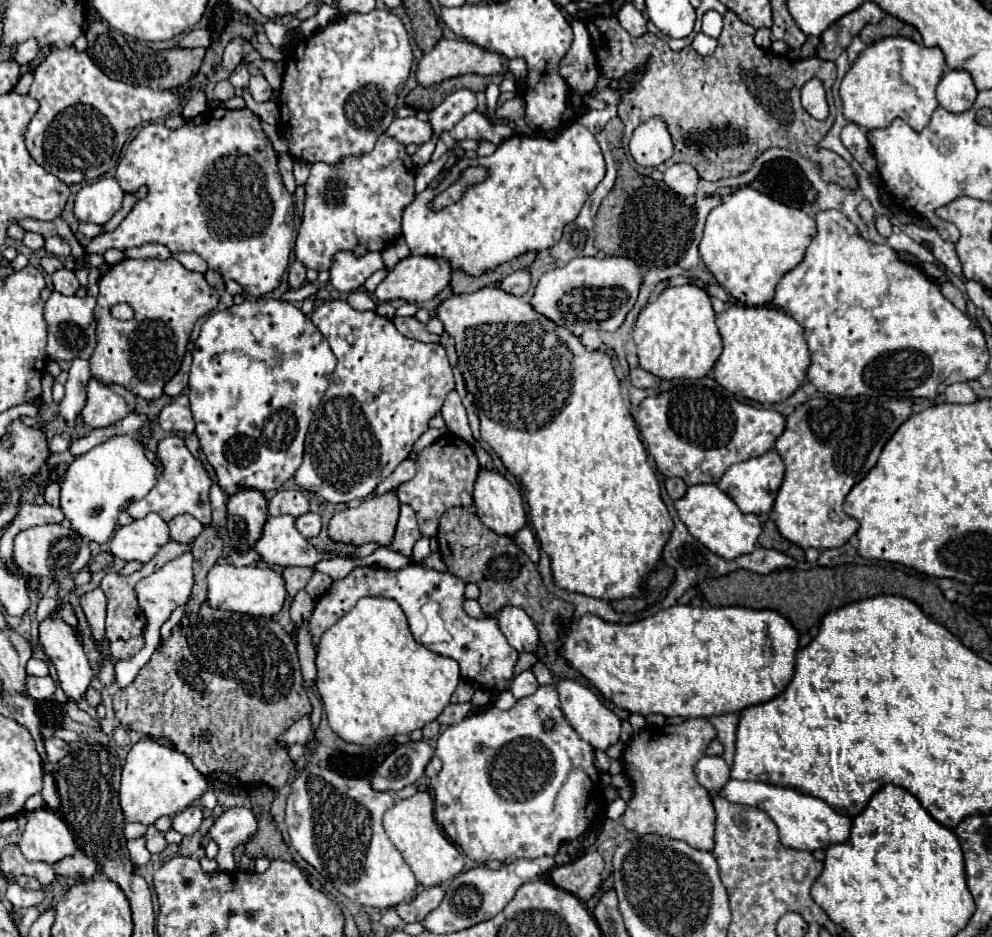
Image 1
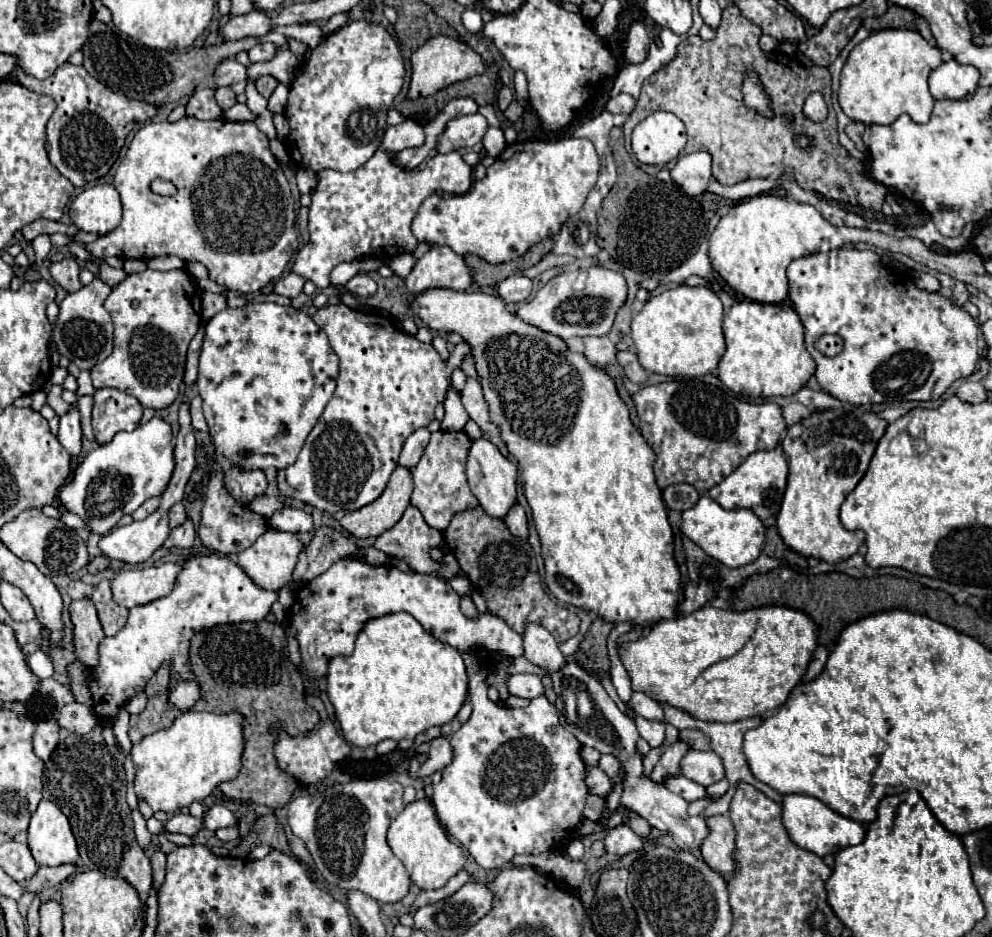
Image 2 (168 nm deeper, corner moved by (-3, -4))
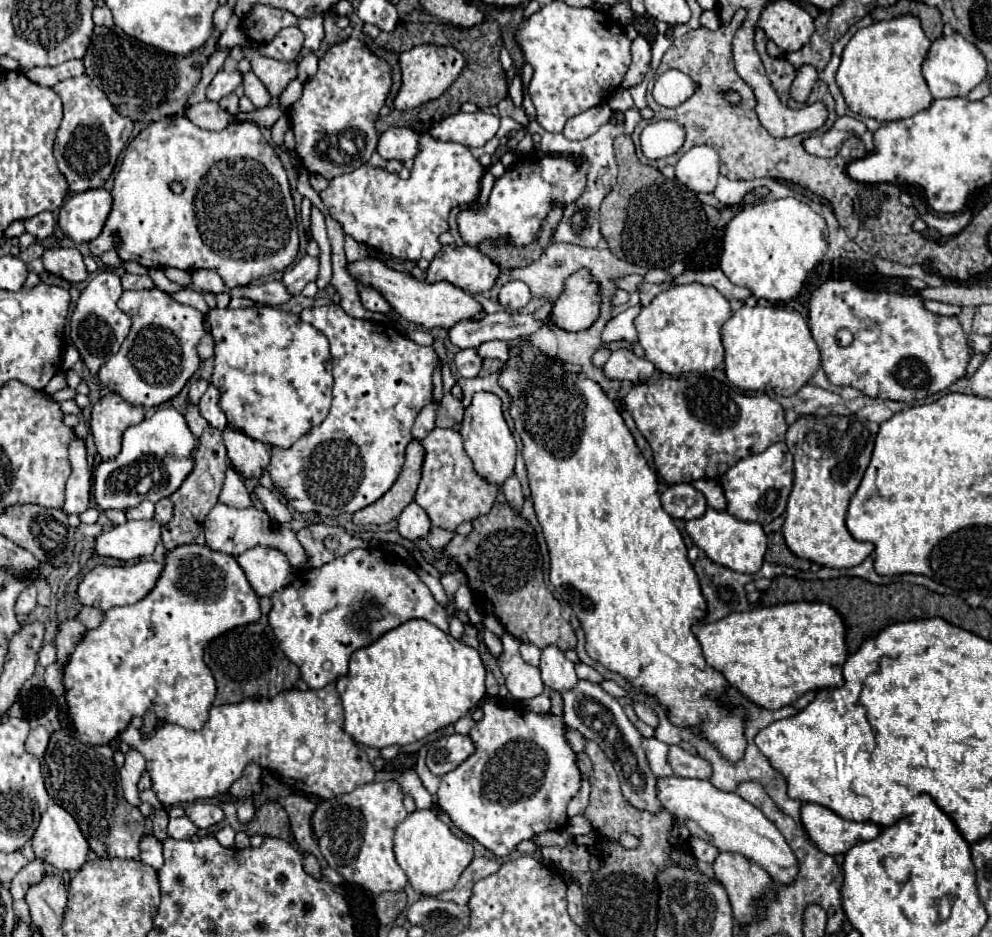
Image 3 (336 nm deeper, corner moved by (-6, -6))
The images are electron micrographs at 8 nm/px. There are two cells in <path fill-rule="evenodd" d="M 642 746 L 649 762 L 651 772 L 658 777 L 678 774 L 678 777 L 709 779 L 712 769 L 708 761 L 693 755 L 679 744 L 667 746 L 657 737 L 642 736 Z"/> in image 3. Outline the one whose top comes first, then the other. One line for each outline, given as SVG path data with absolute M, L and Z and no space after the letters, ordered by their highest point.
M642 736L642 746L649 762L651 772L658 777L673 774L672 768L667 761L669 746L657 737Z
M679 744L669 746L667 761L672 768L673 774L678 774L678 777L708 780L709 775L712 773L708 761L685 751L685 749L679 747Z

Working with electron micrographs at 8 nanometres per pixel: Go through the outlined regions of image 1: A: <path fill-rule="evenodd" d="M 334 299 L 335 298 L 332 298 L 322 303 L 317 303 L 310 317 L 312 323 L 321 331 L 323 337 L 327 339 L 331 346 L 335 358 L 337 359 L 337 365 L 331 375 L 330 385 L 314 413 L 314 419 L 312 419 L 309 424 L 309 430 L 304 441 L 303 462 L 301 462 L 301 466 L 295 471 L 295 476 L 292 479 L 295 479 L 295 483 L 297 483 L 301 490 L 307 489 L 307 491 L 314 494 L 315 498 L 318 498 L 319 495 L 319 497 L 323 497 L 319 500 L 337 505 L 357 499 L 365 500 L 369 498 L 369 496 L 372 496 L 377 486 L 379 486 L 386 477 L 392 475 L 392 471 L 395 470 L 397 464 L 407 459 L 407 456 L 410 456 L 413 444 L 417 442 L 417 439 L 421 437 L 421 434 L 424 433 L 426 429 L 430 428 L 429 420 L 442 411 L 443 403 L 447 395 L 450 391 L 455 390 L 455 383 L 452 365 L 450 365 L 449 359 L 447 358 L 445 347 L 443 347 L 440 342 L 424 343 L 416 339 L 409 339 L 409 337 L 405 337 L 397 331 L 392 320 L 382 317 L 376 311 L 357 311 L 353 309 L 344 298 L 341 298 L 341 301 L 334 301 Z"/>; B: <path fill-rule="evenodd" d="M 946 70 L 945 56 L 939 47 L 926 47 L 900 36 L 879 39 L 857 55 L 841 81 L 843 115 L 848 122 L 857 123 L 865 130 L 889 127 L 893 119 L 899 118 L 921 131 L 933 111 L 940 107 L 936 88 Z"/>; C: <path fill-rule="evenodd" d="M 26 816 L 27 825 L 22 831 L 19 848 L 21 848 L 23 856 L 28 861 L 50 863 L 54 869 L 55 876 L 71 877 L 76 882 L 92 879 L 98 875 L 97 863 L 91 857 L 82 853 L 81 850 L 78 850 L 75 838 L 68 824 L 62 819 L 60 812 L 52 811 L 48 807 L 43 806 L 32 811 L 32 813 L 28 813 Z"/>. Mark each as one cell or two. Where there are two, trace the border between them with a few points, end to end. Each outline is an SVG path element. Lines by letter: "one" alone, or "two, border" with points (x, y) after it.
A: one
B: one
C: two, border (77, 850), (64, 857), (51, 865)

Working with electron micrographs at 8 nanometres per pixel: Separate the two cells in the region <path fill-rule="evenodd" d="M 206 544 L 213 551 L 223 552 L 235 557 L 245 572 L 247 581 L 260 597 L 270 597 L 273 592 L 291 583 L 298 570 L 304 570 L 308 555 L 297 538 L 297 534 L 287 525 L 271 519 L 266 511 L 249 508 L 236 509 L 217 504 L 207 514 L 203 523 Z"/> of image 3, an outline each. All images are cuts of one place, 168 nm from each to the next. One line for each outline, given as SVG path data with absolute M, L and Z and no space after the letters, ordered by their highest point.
M217 504L207 514L203 530L206 544L213 551L223 552L235 558L248 549L263 546L284 553L284 556L287 556L288 564L291 564L295 573L298 570L304 570L308 563L307 552L298 540L296 532L289 529L287 525L274 521L265 510L255 509L253 505L249 508L236 509L224 504Z
M256 546L241 553L236 560L259 598L270 597L294 578L295 572L288 564L287 556L277 549Z

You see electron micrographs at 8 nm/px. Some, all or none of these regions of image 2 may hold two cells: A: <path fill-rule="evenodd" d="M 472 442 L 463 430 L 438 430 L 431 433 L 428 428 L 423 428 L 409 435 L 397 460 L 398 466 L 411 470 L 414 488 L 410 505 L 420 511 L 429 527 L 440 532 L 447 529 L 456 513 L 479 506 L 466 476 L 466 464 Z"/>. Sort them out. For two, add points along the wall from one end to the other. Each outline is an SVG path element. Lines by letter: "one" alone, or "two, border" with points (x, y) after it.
A: two, border (431, 433), (420, 458), (411, 470)

